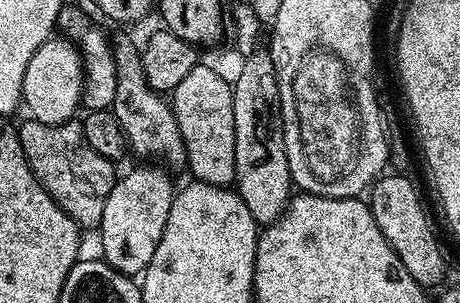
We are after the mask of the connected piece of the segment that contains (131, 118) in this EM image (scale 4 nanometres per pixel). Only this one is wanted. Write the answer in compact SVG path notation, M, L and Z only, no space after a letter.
M118 33L112 37L114 50L114 62L116 63L116 95L112 112L120 123L120 127L126 136L126 144L131 154L135 153L138 159L146 163L157 163L167 170L182 169L186 164L186 148L184 139L180 135L180 127L176 123L174 106L163 94L155 93L151 89L148 79L142 71L142 55L139 46L134 46L134 41L126 33Z

